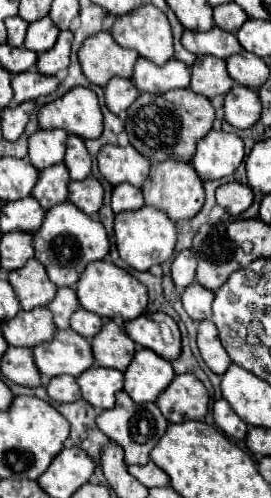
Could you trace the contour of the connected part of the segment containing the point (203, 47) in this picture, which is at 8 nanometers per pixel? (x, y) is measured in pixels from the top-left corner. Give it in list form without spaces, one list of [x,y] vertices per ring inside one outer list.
[[[211,28],[209,32],[191,32],[191,30],[185,30],[183,32],[183,46],[197,54],[197,56],[203,56],[203,54],[213,54],[217,52],[217,58],[229,58],[231,54],[239,54],[243,48],[239,44],[239,40],[235,38],[235,34],[231,32],[225,32],[221,28]]]

